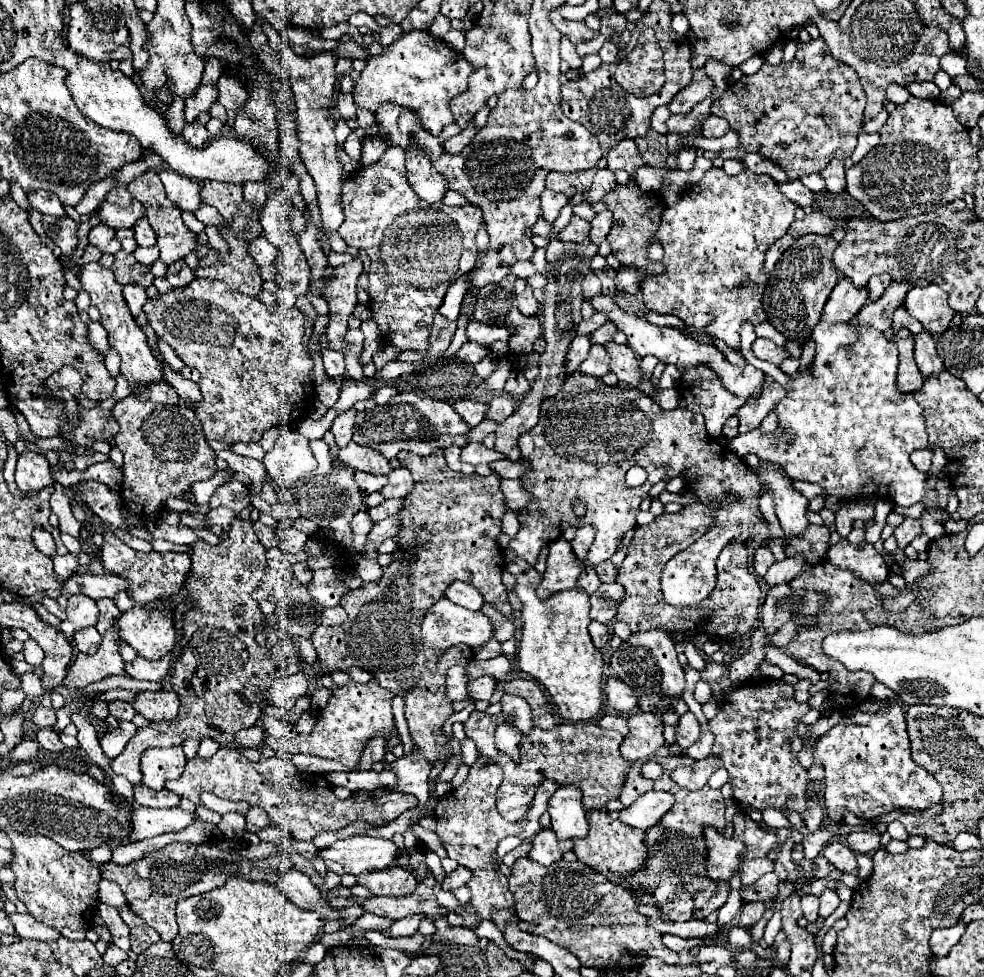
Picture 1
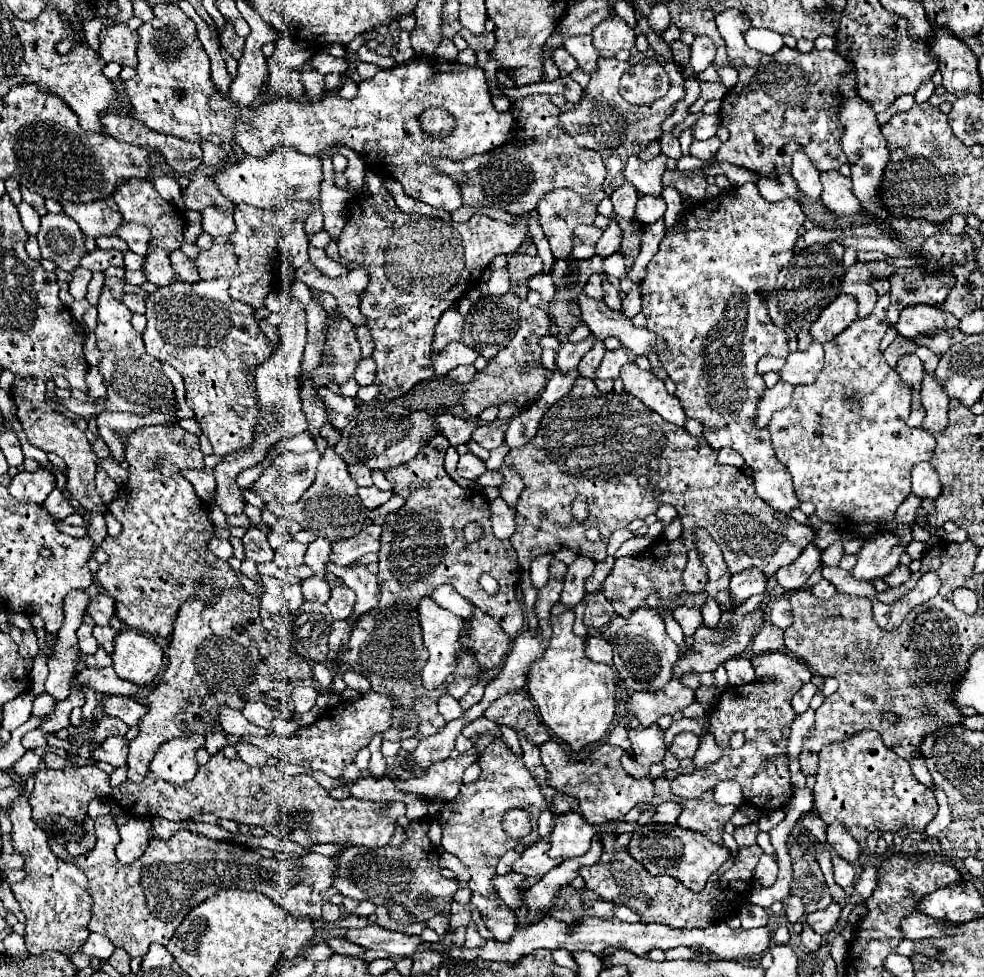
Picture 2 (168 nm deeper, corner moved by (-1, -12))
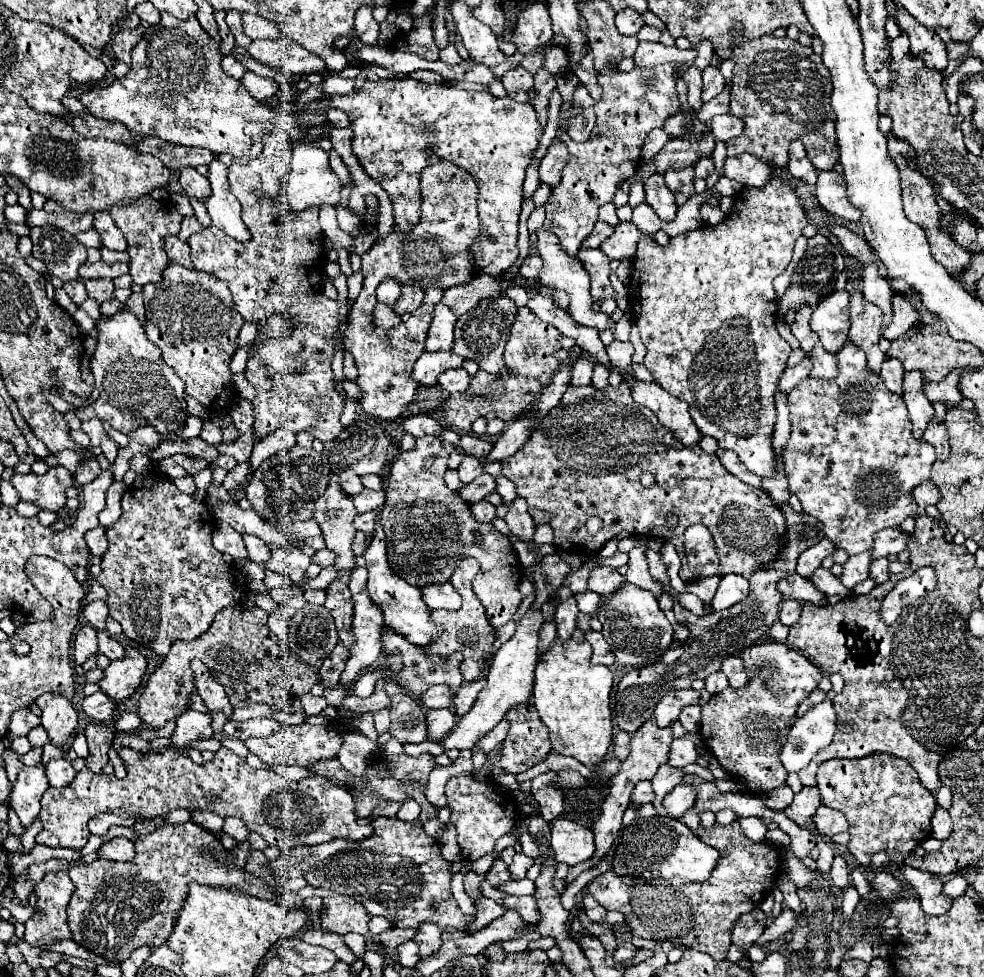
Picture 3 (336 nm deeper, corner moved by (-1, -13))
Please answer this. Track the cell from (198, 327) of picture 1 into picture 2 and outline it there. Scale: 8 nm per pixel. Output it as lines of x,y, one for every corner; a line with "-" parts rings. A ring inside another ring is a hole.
216,278
196,284
174,280
148,294
146,318
148,326
142,334
146,352
182,374
188,406
196,412
196,422
208,436
214,454
226,456
252,446
260,408
248,370
274,352
274,344
260,330
262,322
254,318
254,308
230,298
228,280

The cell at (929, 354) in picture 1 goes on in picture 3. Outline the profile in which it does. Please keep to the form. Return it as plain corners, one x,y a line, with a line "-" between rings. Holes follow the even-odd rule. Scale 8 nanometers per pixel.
932,417
932,421
928,423
928,427
924,431
924,441
934,445
938,459
948,457
950,445
948,445
948,429
946,429
944,421
938,421
936,417

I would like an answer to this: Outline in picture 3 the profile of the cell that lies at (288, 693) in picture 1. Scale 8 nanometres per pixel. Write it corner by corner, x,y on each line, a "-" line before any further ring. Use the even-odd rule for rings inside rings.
306,693
302,697
302,707
304,707
304,713
306,715
318,715
324,707
326,707
326,699
324,697
314,697
312,693

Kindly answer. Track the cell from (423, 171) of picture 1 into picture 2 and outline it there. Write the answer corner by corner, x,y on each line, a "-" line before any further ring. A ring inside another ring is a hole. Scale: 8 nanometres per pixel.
168,2
156,4
154,14
156,18
152,22
138,28
140,64
136,76
124,82
124,92
132,106
128,116
144,122
154,132
172,134
188,142
208,140
216,146
236,144
244,154
256,158
268,156
268,152
278,146
294,146
304,154
318,154
332,144
344,144
358,152
372,172
398,180
408,196
442,210
462,206
460,188
434,166
422,164
422,154
432,152
434,156
462,161
504,144
522,144
522,140
516,138
512,112
498,112
492,106
492,96
480,66
468,66
466,70
456,62
440,64
436,58
416,56
408,64
380,70
374,78
362,80
352,100
344,100
338,94
324,96
316,102
296,102
288,96
276,96
266,104
240,106
212,82
210,60
198,40
194,20
188,18
178,4
-
434,104
442,104
442,110
456,118
454,132
440,142
424,135
418,122
420,114

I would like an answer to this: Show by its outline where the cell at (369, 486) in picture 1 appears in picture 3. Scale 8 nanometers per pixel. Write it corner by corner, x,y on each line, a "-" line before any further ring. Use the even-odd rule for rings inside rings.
364,489
362,493
358,493
358,495
354,497
354,505
356,505
358,513
372,511
372,509
380,509
380,507
384,505
384,491

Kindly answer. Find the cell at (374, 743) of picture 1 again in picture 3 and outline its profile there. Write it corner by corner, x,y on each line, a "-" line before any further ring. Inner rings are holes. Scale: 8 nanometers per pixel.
396,693
390,707
390,735
404,743
426,739
426,709
406,693

